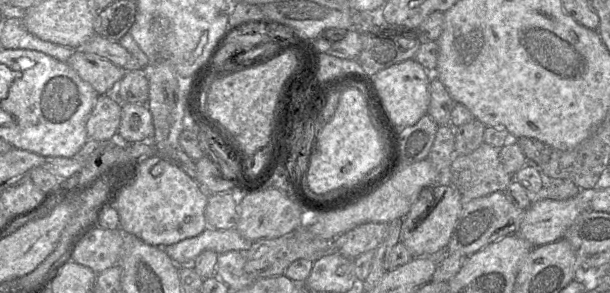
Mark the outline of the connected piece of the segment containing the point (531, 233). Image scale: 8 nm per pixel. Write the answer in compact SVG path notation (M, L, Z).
M581 189L572 198L554 200L543 198L536 200L525 210L517 233L537 247L563 238L566 230L584 211L589 210L589 201L593 189Z

